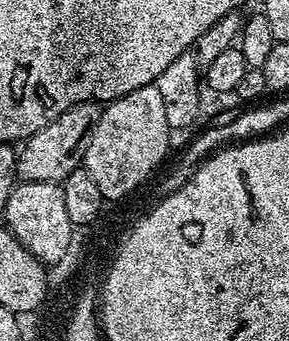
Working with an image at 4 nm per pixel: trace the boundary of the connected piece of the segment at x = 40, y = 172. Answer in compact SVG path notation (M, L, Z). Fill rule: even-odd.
M84 101L75 107L67 107L63 115L51 119L47 127L35 131L20 146L17 153L17 177L22 181L64 181L71 171L82 168L85 152L91 143L91 135L95 135L95 127L99 127L102 106L96 101Z

